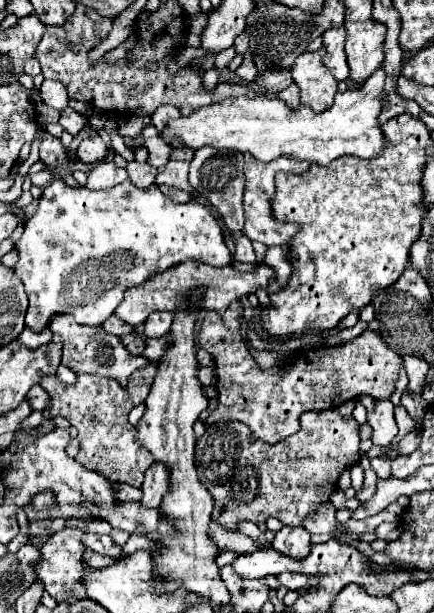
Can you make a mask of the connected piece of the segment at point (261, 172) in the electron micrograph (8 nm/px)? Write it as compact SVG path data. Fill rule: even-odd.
M246 157L244 163L244 175L246 175L246 191L244 191L244 211L246 211L246 227L244 227L244 235L248 235L252 241L260 241L266 247L272 245L286 245L290 235L294 235L298 231L296 225L284 225L278 223L272 217L272 207L270 201L274 197L274 177L278 171L288 171L288 173L304 173L310 169L310 163L294 159L294 157L278 157L274 159L274 163L258 163L258 159L254 157Z

